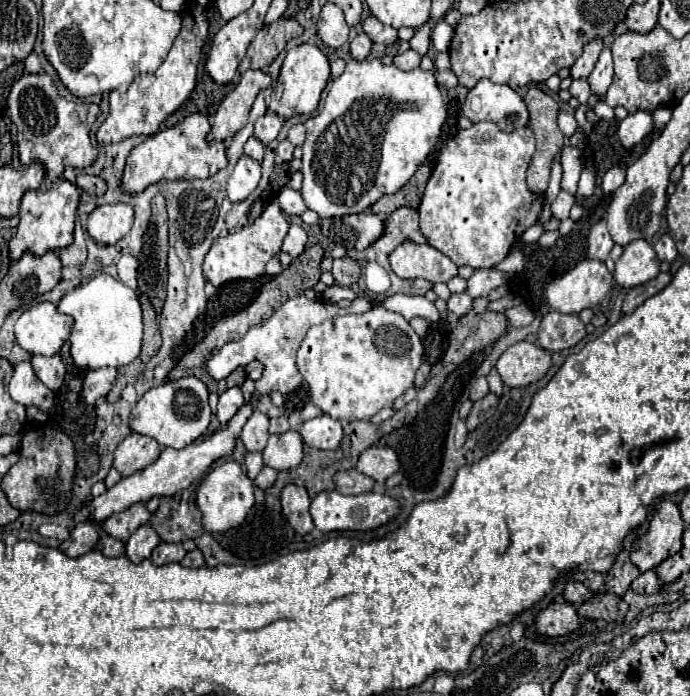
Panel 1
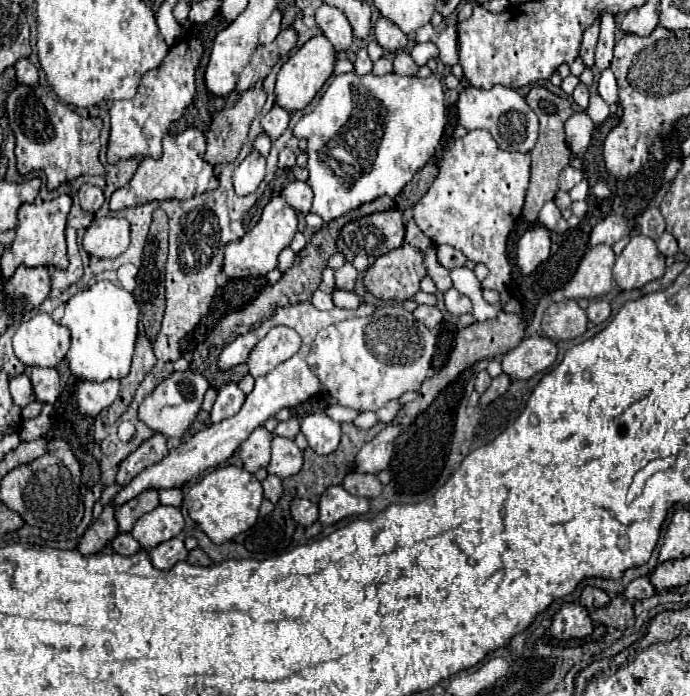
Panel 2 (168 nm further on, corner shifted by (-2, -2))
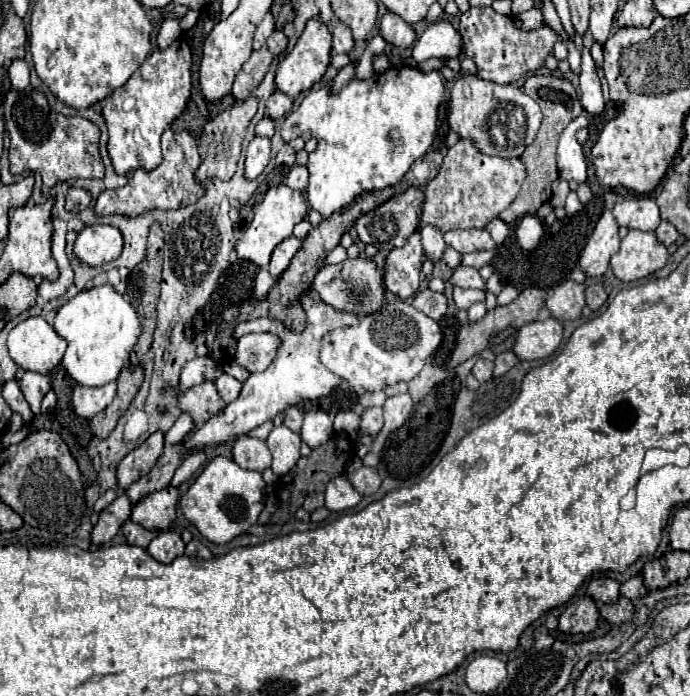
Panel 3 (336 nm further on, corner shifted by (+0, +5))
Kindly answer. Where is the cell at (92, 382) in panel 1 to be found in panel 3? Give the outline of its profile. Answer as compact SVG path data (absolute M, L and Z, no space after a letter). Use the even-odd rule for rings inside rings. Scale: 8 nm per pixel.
M116 381L102 387L76 385L72 393L72 409L82 419L92 419L96 413L104 411L116 397Z

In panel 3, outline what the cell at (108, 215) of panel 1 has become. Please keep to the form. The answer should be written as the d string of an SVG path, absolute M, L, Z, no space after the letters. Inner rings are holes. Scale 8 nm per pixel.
M94 225L80 231L74 243L78 261L90 267L102 267L122 253L122 233L112 225Z

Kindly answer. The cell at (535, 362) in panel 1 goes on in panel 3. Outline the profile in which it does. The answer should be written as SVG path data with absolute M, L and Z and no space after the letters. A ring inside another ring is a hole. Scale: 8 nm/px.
M548 317L544 321L526 323L518 331L512 351L520 359L536 361L550 357L560 343L562 343L562 323L554 317Z

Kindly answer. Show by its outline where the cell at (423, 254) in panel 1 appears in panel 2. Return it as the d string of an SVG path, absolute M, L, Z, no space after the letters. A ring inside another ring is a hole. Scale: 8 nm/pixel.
M436 246L436 256L438 256L438 262L440 262L446 270L454 270L454 268L466 264L464 254L462 254L460 250L452 248L452 246Z

